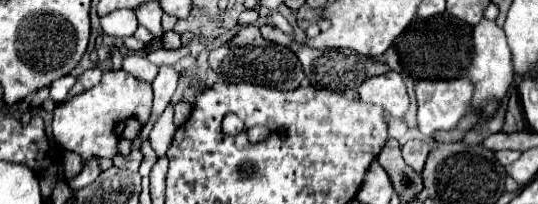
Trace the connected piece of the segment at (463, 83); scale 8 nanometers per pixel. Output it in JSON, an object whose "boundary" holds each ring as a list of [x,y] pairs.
{"boundary":[[[467,76],[457,80],[421,80],[415,84],[415,96],[419,104],[417,122],[419,130],[425,138],[433,138],[435,132],[449,132],[453,130],[459,120],[469,112],[473,100],[473,84]]]}

